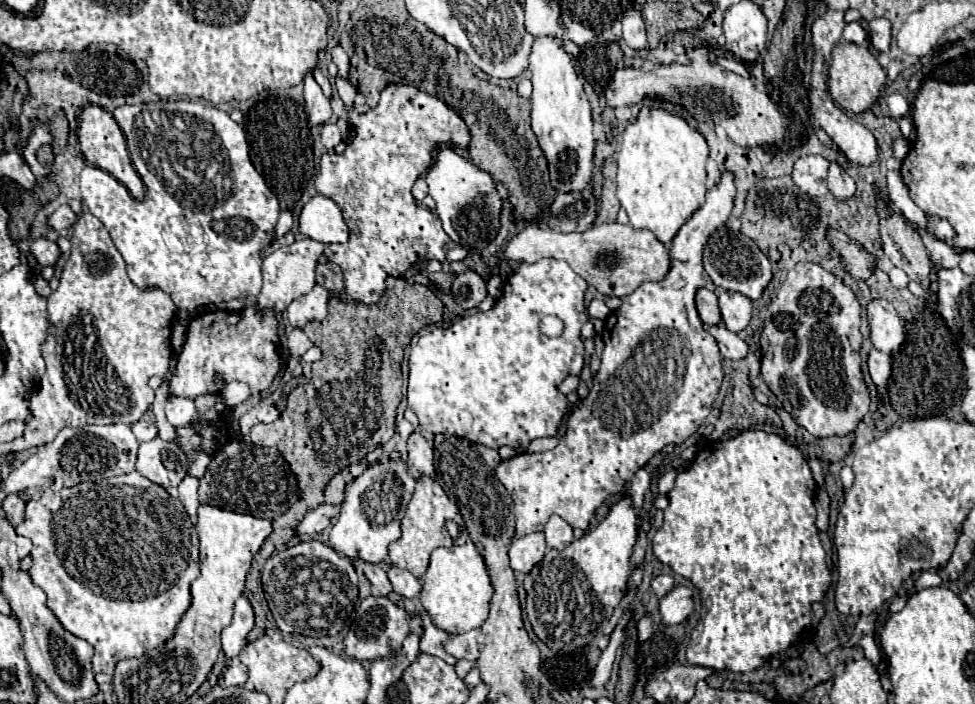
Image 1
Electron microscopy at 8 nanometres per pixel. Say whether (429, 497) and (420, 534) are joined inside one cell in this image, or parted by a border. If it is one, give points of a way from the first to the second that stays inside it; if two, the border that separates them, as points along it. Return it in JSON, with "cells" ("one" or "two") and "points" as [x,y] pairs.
{"cells":"one","points":[[421,521],[428,533]]}

